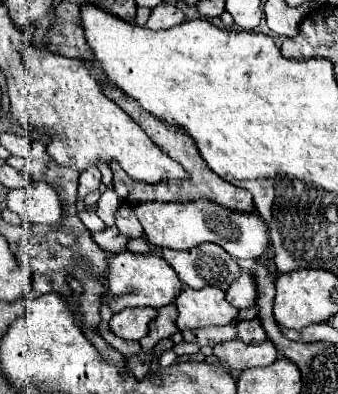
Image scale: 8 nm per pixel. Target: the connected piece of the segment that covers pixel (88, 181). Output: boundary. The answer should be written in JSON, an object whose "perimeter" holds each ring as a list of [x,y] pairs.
{"perimeter":[[[90,167],[86,169],[82,175],[80,175],[80,185],[78,185],[78,199],[84,201],[84,197],[92,191],[98,191],[100,189],[100,171],[96,167]]]}

